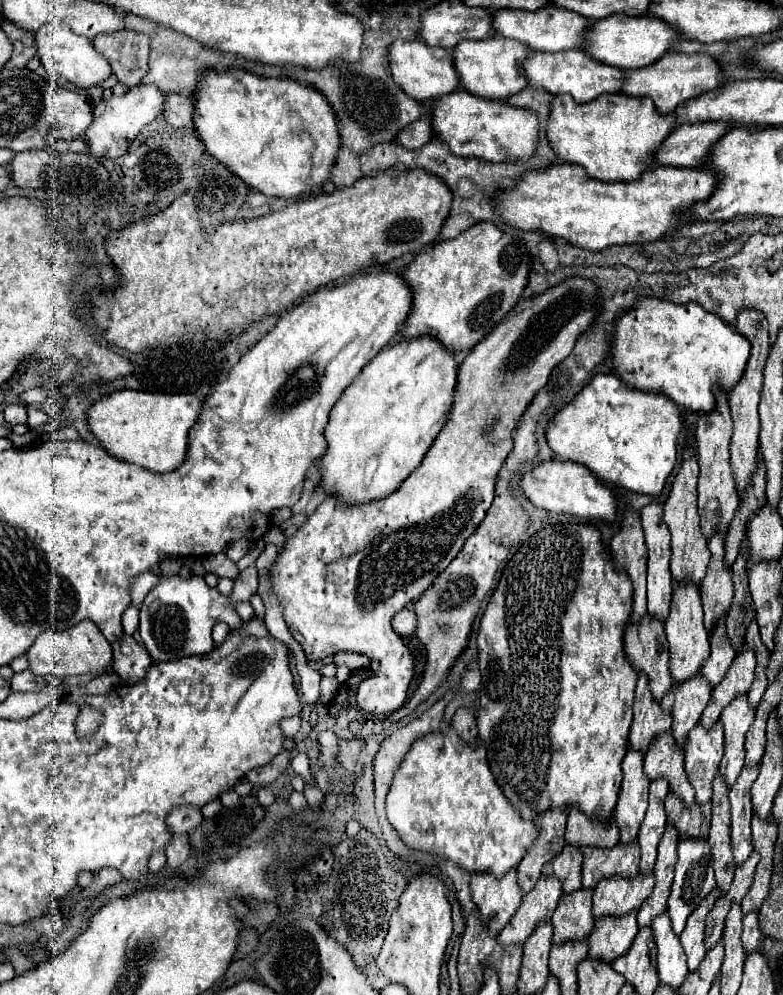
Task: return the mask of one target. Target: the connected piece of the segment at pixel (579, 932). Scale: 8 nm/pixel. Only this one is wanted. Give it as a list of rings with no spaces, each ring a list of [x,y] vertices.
[[[579,888],[573,894],[563,894],[557,910],[553,912],[553,942],[561,944],[567,940],[587,938],[593,930],[593,890]]]

